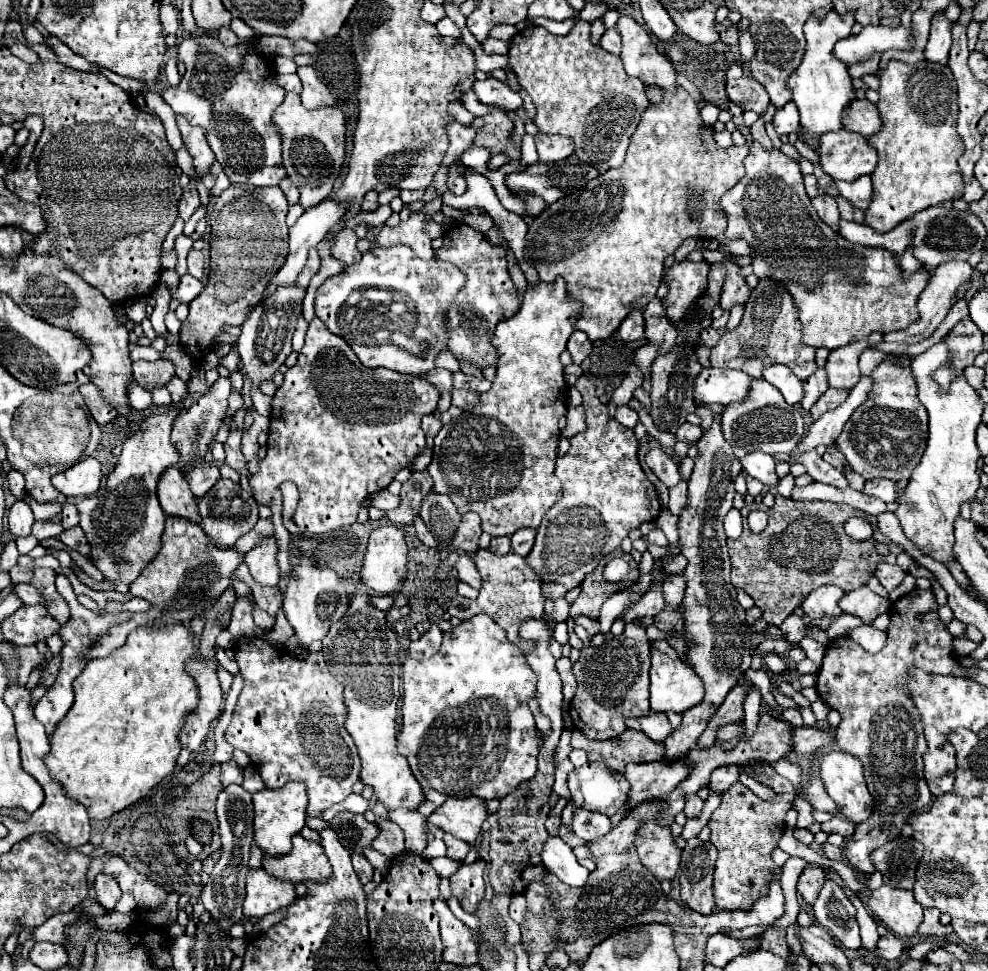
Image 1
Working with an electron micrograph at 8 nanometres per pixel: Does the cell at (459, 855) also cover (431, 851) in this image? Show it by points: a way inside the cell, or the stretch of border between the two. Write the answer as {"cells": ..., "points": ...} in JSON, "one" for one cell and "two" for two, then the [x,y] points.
{"cells":"two","points":[[440,836],[443,839],[443,842],[445,842],[445,844],[447,845],[447,856]]}

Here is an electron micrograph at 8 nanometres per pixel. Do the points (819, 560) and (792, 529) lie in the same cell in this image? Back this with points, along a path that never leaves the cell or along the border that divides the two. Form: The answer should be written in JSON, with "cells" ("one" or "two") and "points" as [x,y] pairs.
{"cells":"one","points":[[809,540]]}

